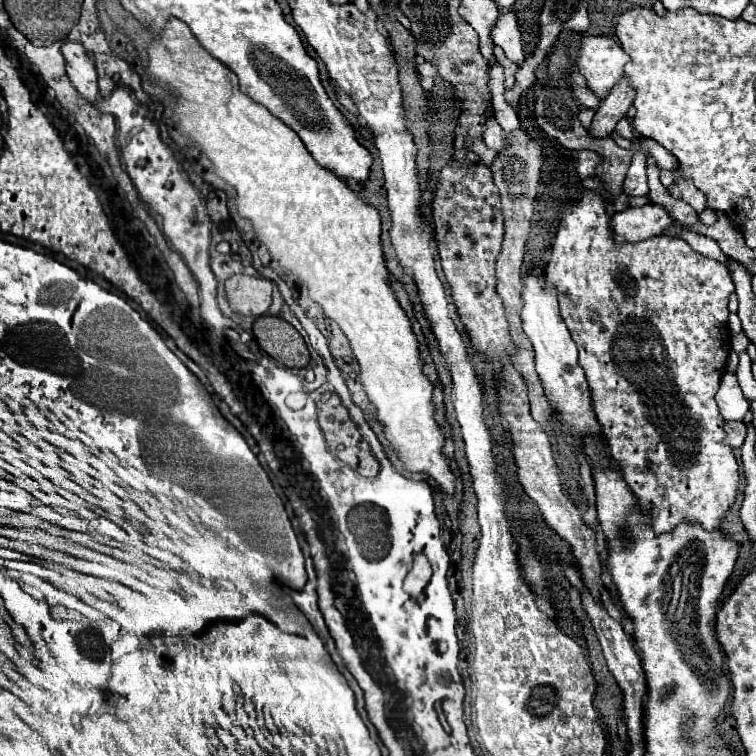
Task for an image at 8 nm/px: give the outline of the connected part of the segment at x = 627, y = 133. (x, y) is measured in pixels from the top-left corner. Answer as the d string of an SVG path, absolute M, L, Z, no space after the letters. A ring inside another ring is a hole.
M627 117L622 118L620 122L616 125L615 130L624 138L630 140L631 142L636 142L638 136L635 134L634 129Z

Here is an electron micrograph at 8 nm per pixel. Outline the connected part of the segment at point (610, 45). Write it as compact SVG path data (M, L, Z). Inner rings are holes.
M586 36L576 60L578 70L584 74L588 86L598 98L606 98L612 86L624 74L628 58L618 42L608 36Z

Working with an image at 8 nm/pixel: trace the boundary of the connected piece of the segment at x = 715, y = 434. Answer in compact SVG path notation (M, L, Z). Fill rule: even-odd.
M586 190L578 200L572 200L568 204L568 210L564 212L564 218L560 220L558 234L552 246L550 262L544 270L548 286L556 286L558 290L558 302L562 318L578 346L578 364L586 372L588 386L592 390L592 402L596 418L602 426L602 432L606 434L606 442L610 446L612 458L622 466L626 484L630 490L638 496L642 510L648 510L652 514L652 528L656 534L670 532L682 518L688 518L690 522L696 522L704 526L706 530L714 530L724 520L728 508L734 504L736 490L738 490L738 462L734 458L732 448L724 442L724 418L718 412L718 404L714 402L714 394L718 392L718 382L722 374L726 372L726 362L730 354L730 330L728 330L728 296L734 292L734 282L728 274L726 264L706 258L700 252L696 252L686 240L682 238L666 238L664 234L642 240L642 242L616 242L614 230L610 226L610 212L606 210L606 200Z

